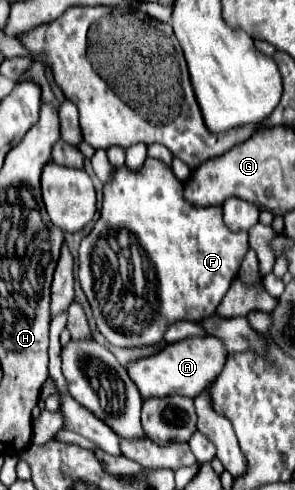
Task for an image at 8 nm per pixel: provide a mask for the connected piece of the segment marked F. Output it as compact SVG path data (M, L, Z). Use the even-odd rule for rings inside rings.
M146 158L144 166L138 168L138 170L130 170L126 164L120 166L120 168L112 168L112 180L108 184L104 184L104 198L102 198L102 210L100 210L100 218L96 220L92 232L82 240L80 244L80 258L78 258L78 280L82 284L82 290L92 306L92 312L94 312L94 318L96 318L96 324L98 324L98 330L102 332L102 336L114 344L114 346L144 346L144 344L156 344L162 340L166 328L178 320L202 320L206 316L212 316L216 312L216 306L220 304L220 300L224 298L224 294L228 292L228 288L232 286L232 282L236 280L236 274L238 274L238 268L240 268L240 262L244 260L248 252L248 232L236 232L232 234L226 224L222 222L222 208L220 206L208 206L208 208L198 208L198 206L192 206L188 204L184 198L182 198L182 182L174 176L172 168L166 168L166 164L162 164L162 160L150 160ZM120 230L126 230L128 232L128 248L120 248L118 246L118 252L112 252L112 254L104 254L100 252L100 242L118 242L116 240L116 234Z

